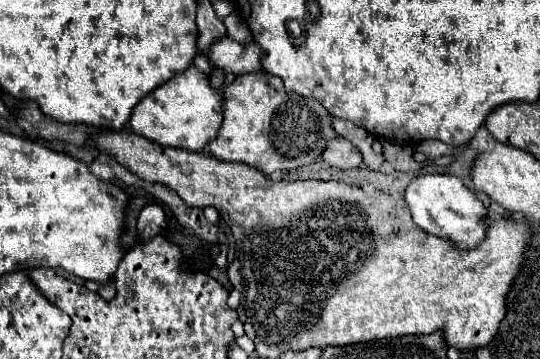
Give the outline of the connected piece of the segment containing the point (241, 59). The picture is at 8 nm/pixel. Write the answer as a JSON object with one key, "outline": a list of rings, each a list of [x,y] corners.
{"outline":[[[222,38],[218,40],[210,50],[208,50],[208,58],[210,64],[214,64],[216,68],[222,68],[226,74],[244,74],[244,72],[258,72],[262,70],[262,60],[264,50],[256,44],[242,44],[236,42],[232,38]]]}

